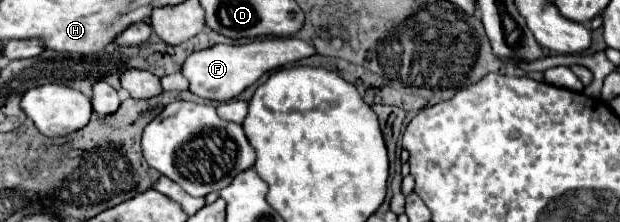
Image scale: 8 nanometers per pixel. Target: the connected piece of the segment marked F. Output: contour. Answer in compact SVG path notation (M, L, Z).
M294 36L288 38L266 38L266 40L254 40L248 44L216 44L212 48L206 48L202 52L194 52L188 56L182 74L190 80L190 92L206 98L206 100L218 100L226 102L236 98L242 90L252 86L262 74L276 70L284 64L298 62L302 58L314 56L316 48L304 40L298 40Z

